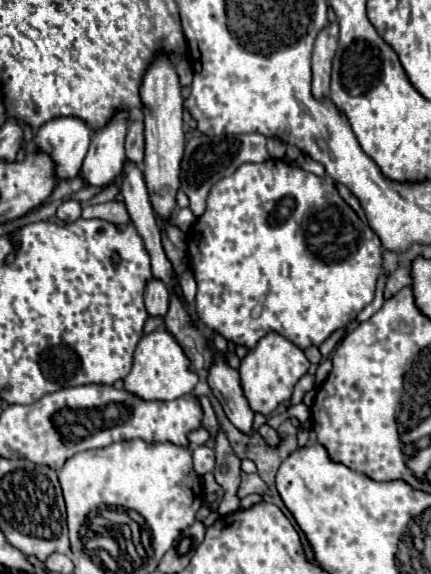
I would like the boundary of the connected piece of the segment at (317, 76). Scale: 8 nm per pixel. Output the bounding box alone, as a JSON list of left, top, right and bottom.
[313,23,339,99]

